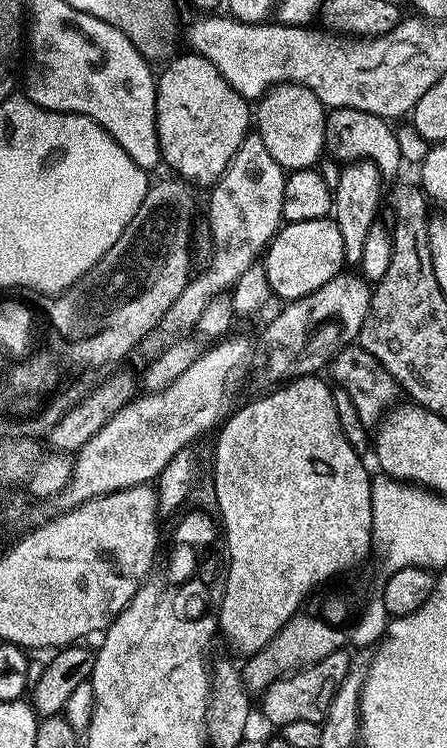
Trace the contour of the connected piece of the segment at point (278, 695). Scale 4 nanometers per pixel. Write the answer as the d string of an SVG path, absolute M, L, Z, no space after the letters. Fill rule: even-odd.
M341 650L322 658L316 664L309 664L297 668L275 680L269 688L264 689L264 716L272 724L283 726L290 722L314 722L324 724L332 699L338 694L346 678L350 662L348 662L347 651Z

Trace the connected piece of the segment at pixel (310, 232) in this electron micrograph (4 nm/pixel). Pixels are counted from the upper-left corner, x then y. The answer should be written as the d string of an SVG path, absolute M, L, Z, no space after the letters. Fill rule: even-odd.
M335 219L311 220L310 222L285 223L268 245L263 257L264 274L268 279L268 290L273 297L281 296L284 302L312 295L336 276L345 267L342 234Z

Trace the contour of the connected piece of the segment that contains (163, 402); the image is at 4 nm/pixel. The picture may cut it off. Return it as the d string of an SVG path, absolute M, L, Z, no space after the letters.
M229 335L227 338L203 349L204 353L197 355L190 366L186 366L183 374L178 374L178 378L166 390L141 395L133 399L90 442L86 442L75 453L72 465L72 481L66 489L68 504L75 506L84 504L88 500L93 500L95 496L105 496L111 492L117 492L123 488L133 488L139 484L147 484L155 481L166 462L178 454L178 450L189 447L193 443L199 432L208 432L212 427L215 429L233 411L232 388L240 380L240 375L244 372L244 367L248 364L248 359L252 356L252 344L244 336Z

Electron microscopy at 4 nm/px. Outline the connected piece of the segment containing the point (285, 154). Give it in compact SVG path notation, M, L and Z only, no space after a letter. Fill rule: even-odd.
M278 84L260 97L254 108L254 128L259 132L270 158L286 170L310 168L325 151L324 104L308 88L300 84Z

